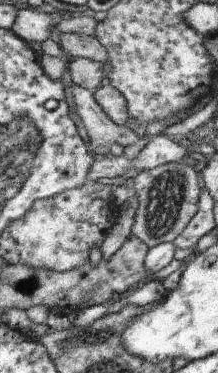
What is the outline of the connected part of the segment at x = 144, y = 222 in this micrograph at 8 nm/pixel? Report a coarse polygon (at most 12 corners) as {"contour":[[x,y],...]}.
{"contour":[[192,166],[133,175],[130,235],[172,242],[197,211]]}

